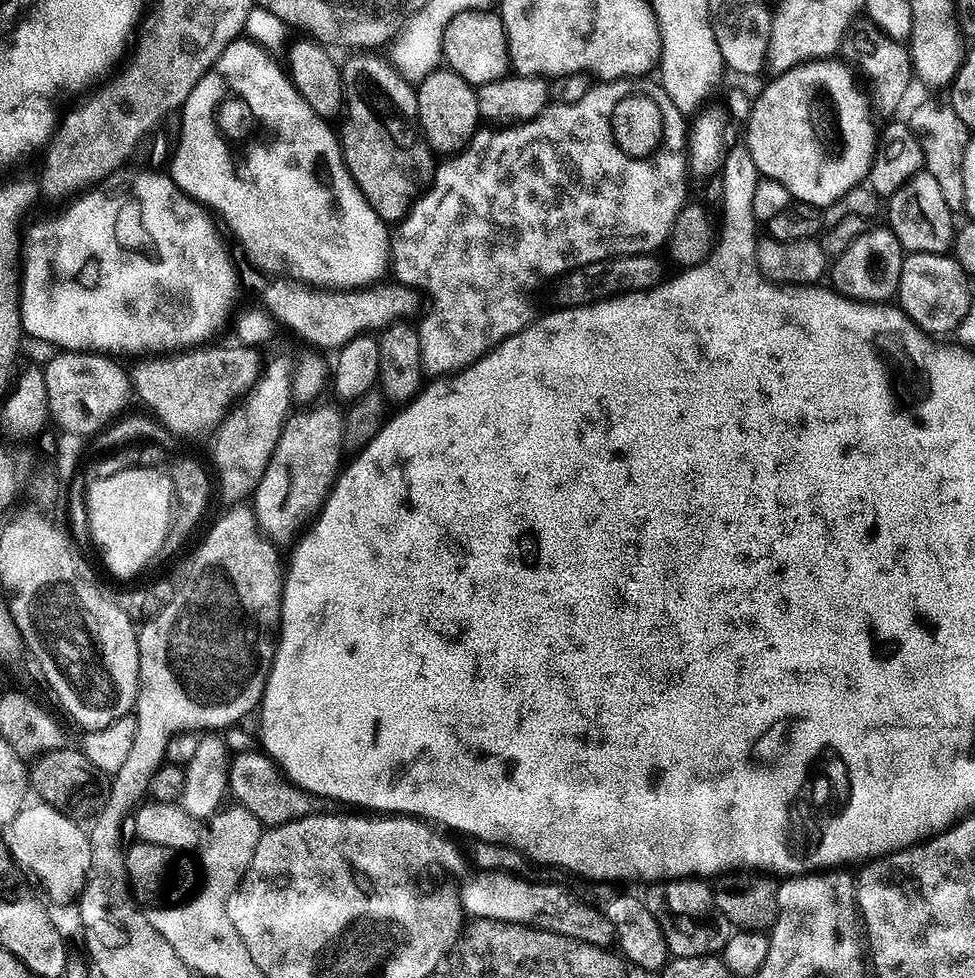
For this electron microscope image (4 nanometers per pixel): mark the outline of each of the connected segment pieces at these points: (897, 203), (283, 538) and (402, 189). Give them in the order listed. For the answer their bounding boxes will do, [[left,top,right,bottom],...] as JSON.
[[886,170,954,254],[250,403,346,546],[338,63,434,222]]

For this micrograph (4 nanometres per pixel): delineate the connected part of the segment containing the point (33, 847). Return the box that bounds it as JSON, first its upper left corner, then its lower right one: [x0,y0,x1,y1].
[3,802,92,903]

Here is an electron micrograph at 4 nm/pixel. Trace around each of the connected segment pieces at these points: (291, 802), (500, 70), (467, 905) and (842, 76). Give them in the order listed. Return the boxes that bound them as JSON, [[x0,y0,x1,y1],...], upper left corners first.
[[227,751,313,828],[442,8,509,86],[460,870,616,948],[746,58,878,210]]

